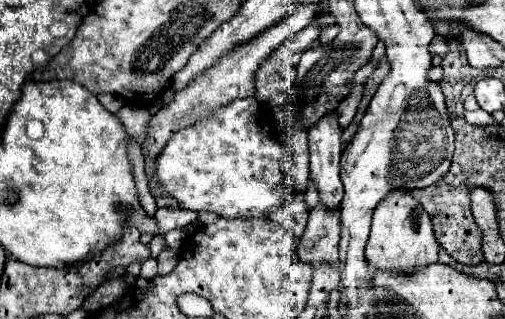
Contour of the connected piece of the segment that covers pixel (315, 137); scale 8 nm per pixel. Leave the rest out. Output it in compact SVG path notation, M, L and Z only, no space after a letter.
M337 113L325 115L309 129L309 153L311 179L317 185L319 203L327 211L337 211L343 199L343 183L339 179L341 131L337 125Z

